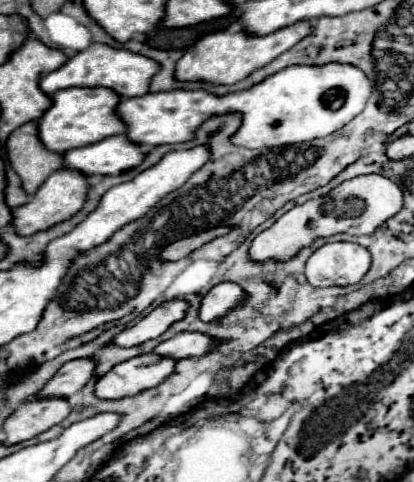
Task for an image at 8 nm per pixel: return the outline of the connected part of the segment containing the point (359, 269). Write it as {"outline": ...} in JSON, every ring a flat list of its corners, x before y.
{"outline":[[333,242,317,248,305,266,311,286,351,286,357,284,371,266,371,254,359,244]]}

